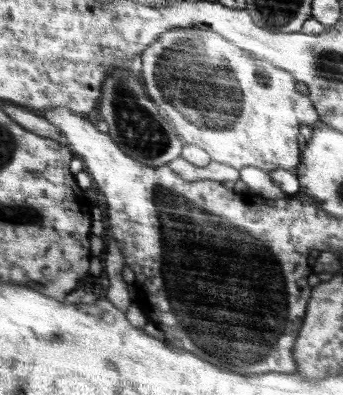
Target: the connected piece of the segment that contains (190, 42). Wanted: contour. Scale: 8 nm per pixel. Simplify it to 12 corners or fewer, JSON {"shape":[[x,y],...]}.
{"shape":[[205,28],[141,55],[188,145],[238,170],[298,166],[320,121],[289,71]]}

